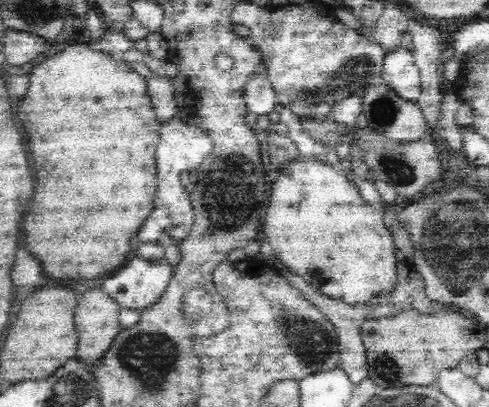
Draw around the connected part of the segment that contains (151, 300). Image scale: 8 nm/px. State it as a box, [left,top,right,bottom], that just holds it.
[101,256,173,313]

